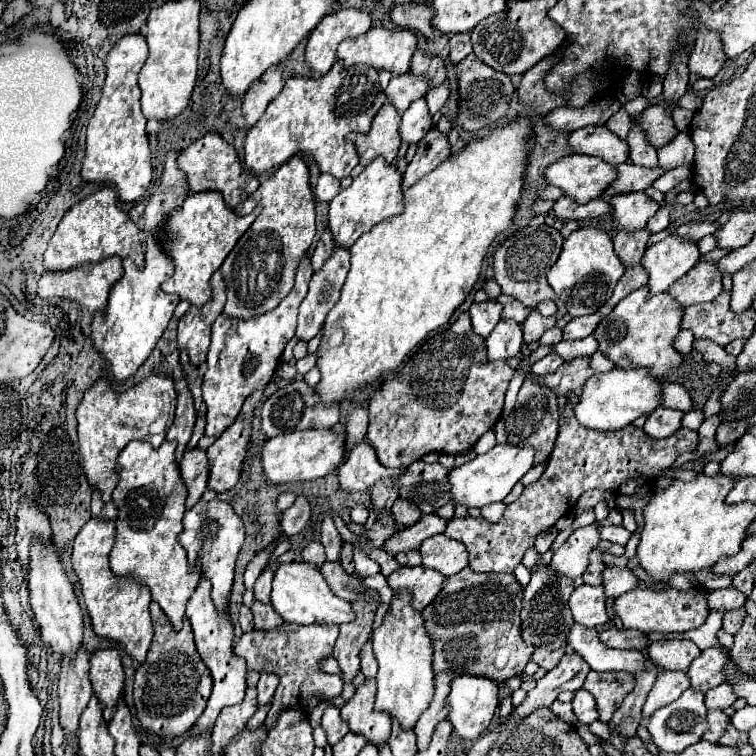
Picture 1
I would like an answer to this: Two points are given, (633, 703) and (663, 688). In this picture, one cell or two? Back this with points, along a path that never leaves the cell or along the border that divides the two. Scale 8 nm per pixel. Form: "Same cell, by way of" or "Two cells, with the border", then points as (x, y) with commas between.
Two cells, with the border (643, 722), (643, 704), (645, 703), (647, 696), (651, 691), (651, 688), (653, 688), (653, 684), (656, 682), (659, 670)

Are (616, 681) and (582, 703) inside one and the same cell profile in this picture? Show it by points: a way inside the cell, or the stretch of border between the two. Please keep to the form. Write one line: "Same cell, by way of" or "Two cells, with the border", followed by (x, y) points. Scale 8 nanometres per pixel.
Two cells, with the border (583, 687), (586, 691), (590, 692), (590, 695), (593, 695), (593, 698), (596, 702), (597, 712), (599, 713), (599, 719)

